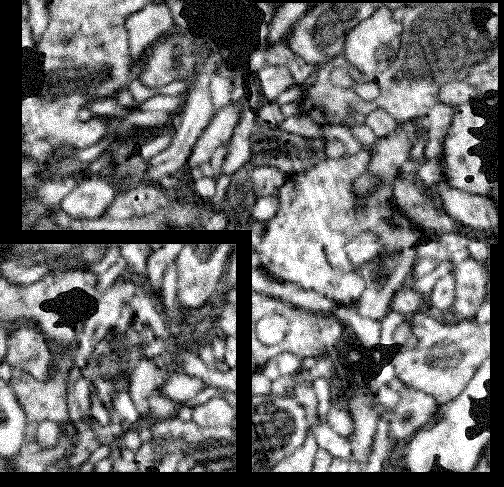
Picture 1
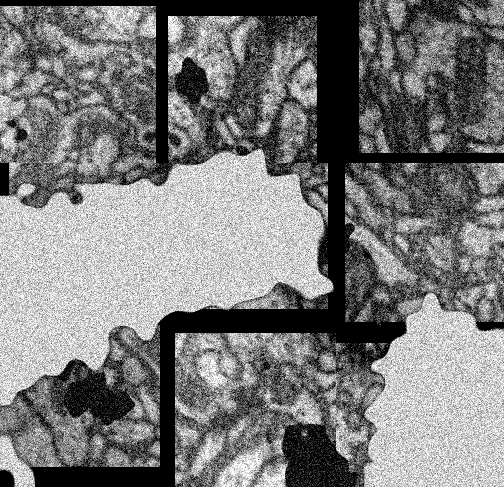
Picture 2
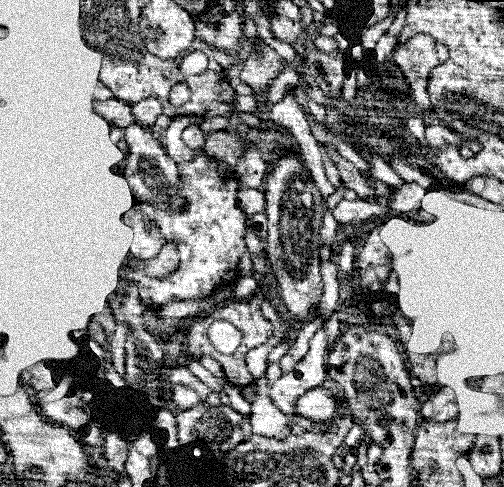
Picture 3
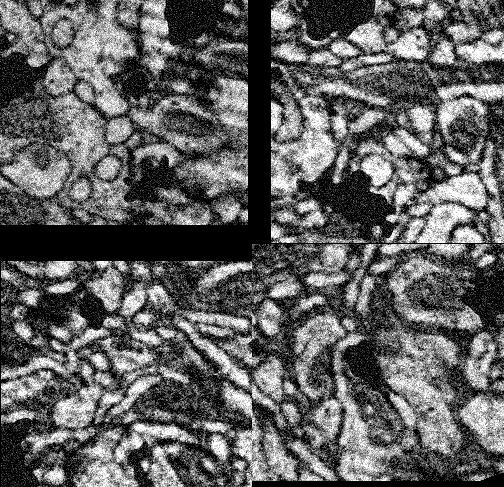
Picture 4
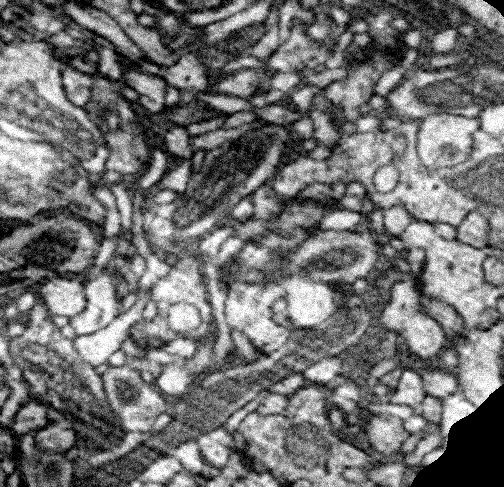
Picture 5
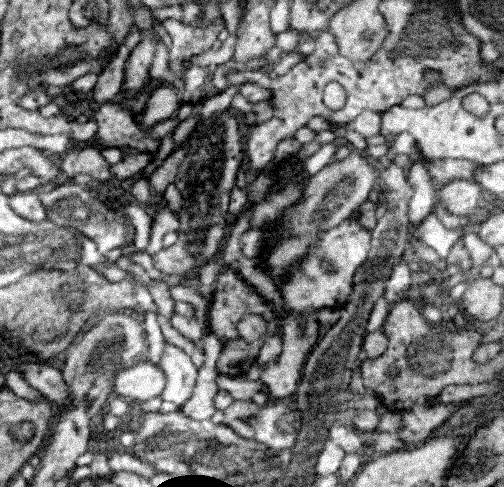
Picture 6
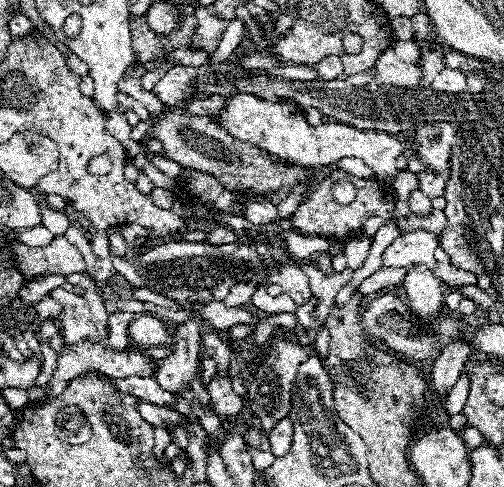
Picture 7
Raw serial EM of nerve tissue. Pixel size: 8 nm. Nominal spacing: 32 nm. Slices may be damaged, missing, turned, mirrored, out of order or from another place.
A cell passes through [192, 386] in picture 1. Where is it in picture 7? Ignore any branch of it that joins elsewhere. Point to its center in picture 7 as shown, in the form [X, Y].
[425, 294]

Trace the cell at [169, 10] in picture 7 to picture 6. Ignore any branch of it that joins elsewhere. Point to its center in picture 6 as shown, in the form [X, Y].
[461, 198]

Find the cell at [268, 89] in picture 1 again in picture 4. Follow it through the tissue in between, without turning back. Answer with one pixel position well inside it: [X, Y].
[105, 292]

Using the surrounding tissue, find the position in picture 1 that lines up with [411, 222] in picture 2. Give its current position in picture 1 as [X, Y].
[217, 89]

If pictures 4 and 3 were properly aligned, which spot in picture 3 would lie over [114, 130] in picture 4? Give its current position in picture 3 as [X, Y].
[144, 110]

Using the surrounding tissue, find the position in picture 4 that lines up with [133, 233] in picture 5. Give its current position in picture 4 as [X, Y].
[357, 262]

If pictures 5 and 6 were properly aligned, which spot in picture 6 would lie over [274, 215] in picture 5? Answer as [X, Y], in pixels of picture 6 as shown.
[265, 190]

